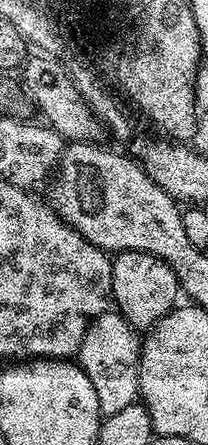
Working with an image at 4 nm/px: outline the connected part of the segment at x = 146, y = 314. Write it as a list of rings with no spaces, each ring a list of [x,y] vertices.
[[[125,251],[112,257],[112,301],[119,313],[132,324],[133,329],[147,331],[157,325],[177,304],[176,296],[179,298],[181,293],[180,280],[162,259],[138,251]]]

